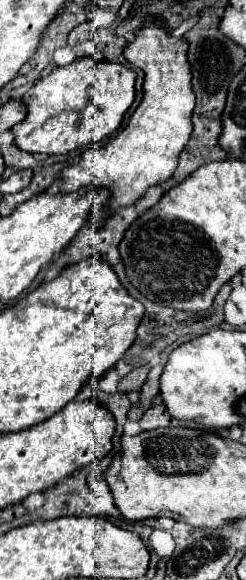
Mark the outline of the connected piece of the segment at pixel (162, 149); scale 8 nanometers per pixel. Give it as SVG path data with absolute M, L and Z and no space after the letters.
M147 22L137 38L125 48L125 58L145 72L143 102L133 112L127 128L111 142L99 148L88 148L80 162L65 168L61 192L75 192L79 186L105 186L111 190L109 210L129 206L139 200L149 186L165 182L177 168L177 158L185 148L193 122L195 94L191 90L191 72L187 64L187 42L175 40L167 30L155 22Z

